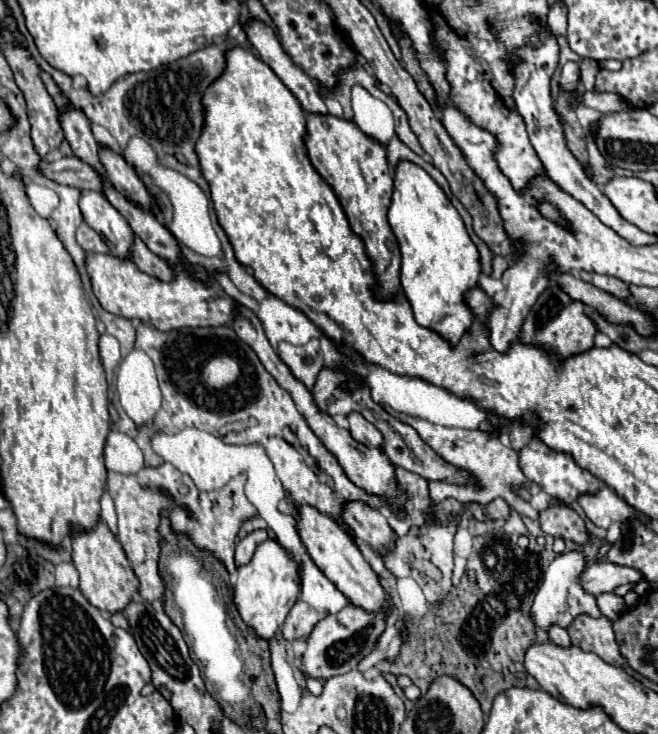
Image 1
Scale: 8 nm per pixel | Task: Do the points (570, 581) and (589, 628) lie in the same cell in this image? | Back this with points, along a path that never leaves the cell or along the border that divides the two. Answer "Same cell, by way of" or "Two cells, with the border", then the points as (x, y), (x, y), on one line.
Two cells, with the border (566, 628), (572, 623), (574, 617), (578, 615), (587, 613), (597, 617), (603, 614)

